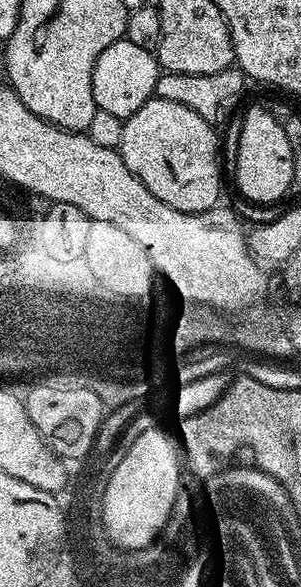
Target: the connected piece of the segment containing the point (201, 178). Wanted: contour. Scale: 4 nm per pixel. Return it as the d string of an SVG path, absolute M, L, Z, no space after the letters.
M152 98L123 121L119 156L161 202L182 212L204 212L216 207L221 181L221 140L216 129L197 110Z

